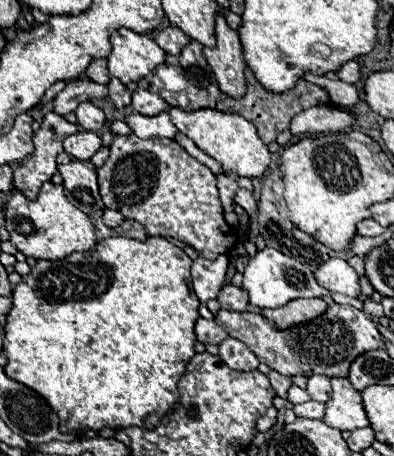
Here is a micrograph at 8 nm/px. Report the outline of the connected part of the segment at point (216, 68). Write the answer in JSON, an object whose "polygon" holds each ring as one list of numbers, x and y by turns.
{"polygon":[[224,16,216,20,216,46,202,50,208,66,212,68,220,90,230,98,242,98,246,92,244,58,238,32,228,28]]}

